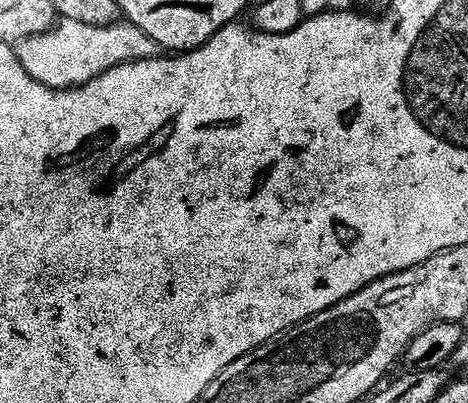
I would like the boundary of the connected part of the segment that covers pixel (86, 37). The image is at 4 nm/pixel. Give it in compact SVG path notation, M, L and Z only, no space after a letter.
M62 19L53 31L45 31L36 37L28 37L23 43L17 44L16 50L20 65L24 65L24 69L33 79L49 87L55 87L57 91L63 91L66 87L83 87L88 81L100 77L108 69L121 63L153 59L159 54L160 48L152 41L152 37L148 37L148 33L144 33L129 21L113 23L110 27L97 27L96 25L80 25L80 21Z

